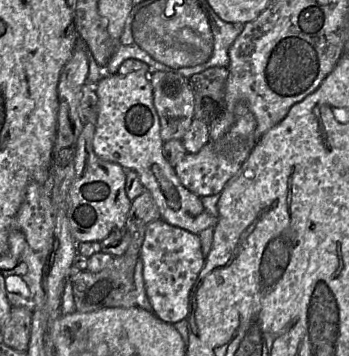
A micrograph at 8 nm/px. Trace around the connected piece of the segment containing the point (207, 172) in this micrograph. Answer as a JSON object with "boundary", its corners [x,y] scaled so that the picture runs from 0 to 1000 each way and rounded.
{"boundary":[[[679,287],[673,340],[653,371],[619,399],[596,399],[564,430],[533,430],[501,466],[521,520],[570,556],[630,545],[659,503],[685,480],[731,407],[736,340],[699,287]]]}

